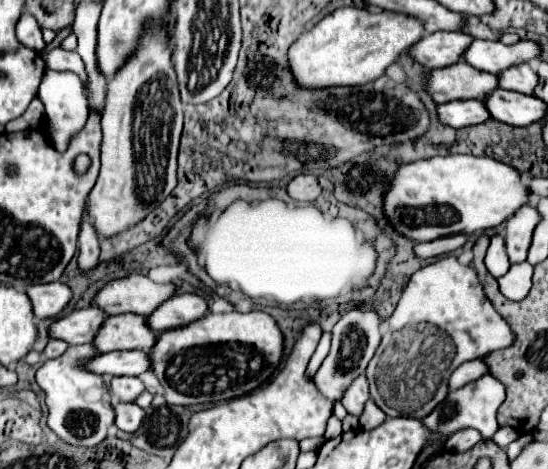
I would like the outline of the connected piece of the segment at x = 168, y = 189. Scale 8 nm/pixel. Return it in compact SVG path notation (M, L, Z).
M147 30L139 52L135 52L135 60L131 60L131 64L127 64L127 68L123 68L119 76L115 76L115 80L109 80L107 84L107 98L101 120L101 172L87 200L87 214L99 238L111 238L137 226L153 208L159 206L157 194L161 194L161 198L167 198L177 186L177 152L183 130L183 104L179 100L179 88L167 42L169 36L165 32Z

